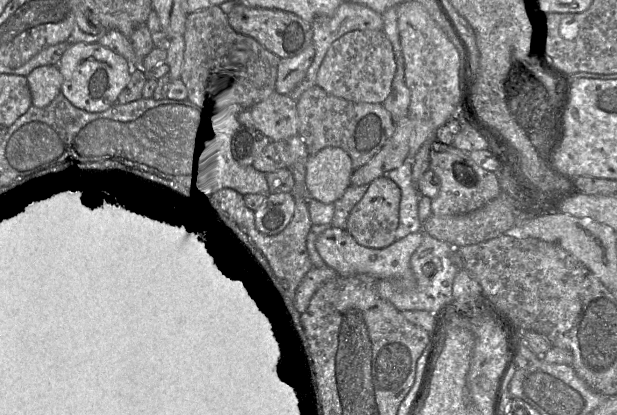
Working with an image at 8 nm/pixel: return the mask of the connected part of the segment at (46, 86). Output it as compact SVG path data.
M57 65L37 67L27 76L27 80L33 106L46 107L61 93L63 76Z

